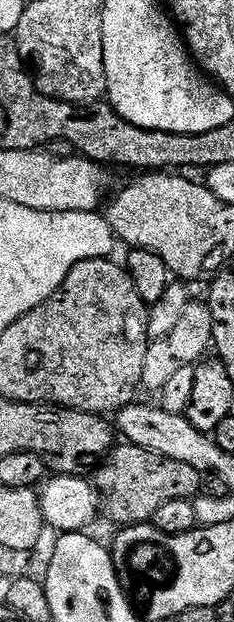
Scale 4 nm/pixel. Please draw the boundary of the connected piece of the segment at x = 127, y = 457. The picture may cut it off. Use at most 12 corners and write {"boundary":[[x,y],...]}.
{"boundary":[[116,446],[93,484],[119,523],[200,494],[193,465]]}

